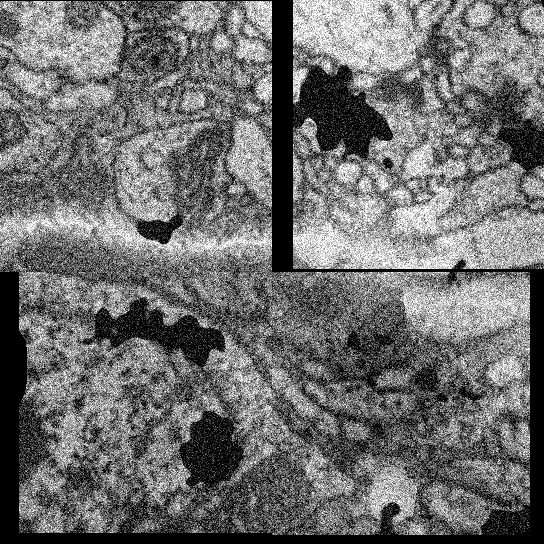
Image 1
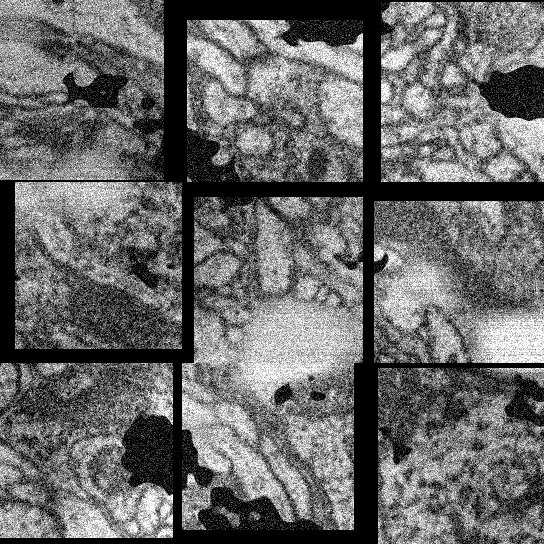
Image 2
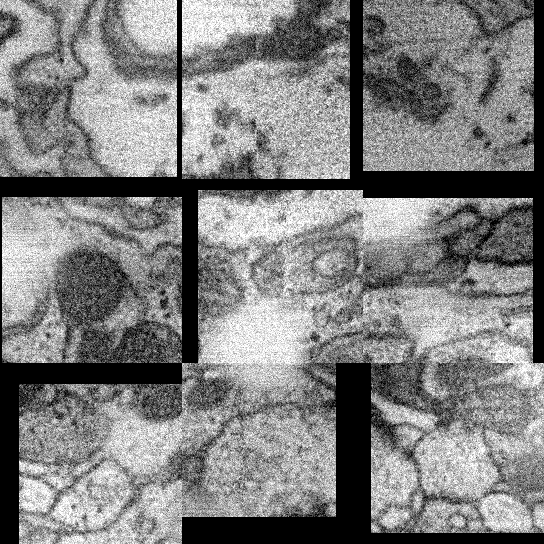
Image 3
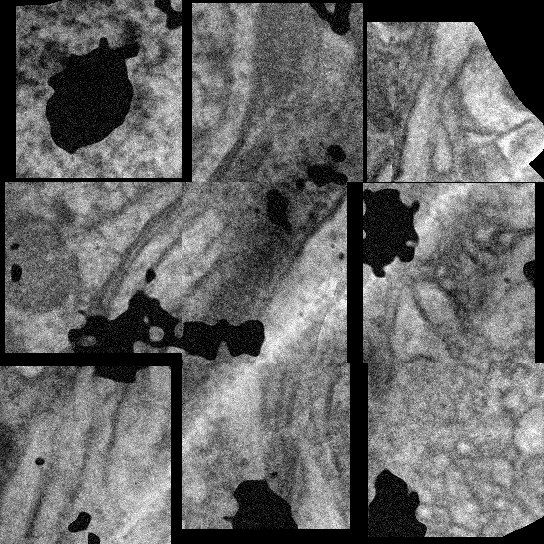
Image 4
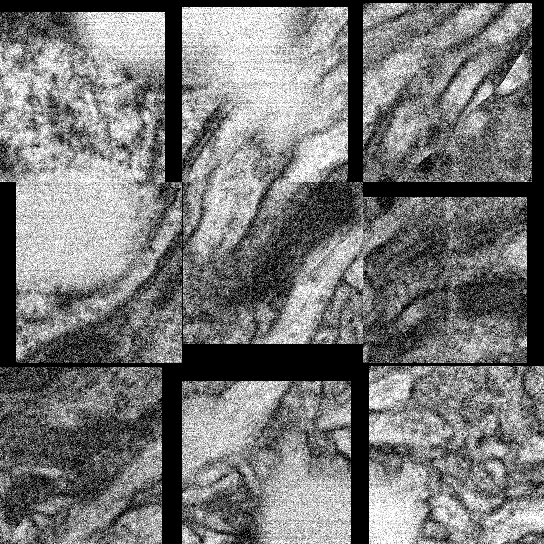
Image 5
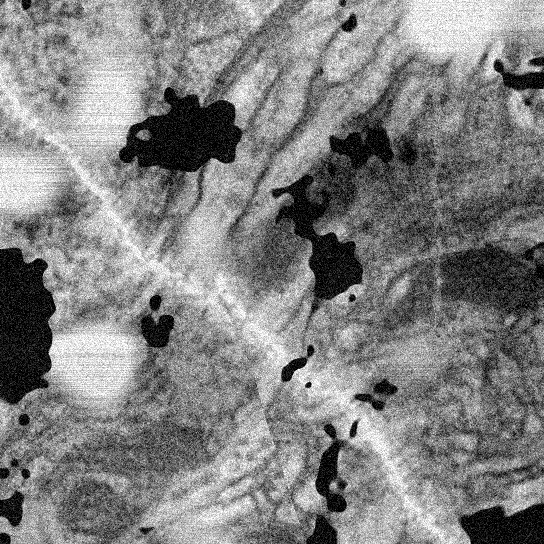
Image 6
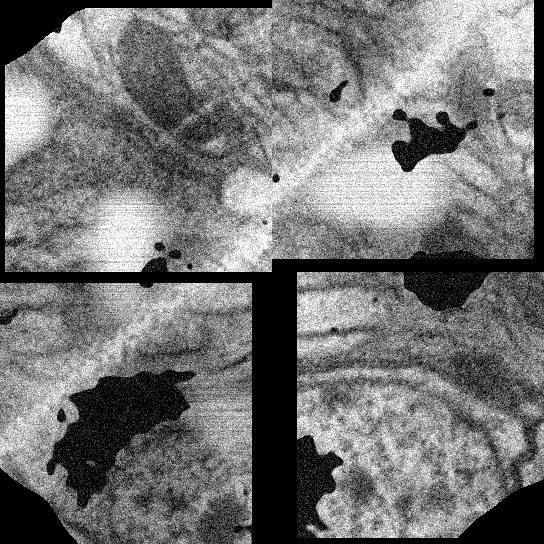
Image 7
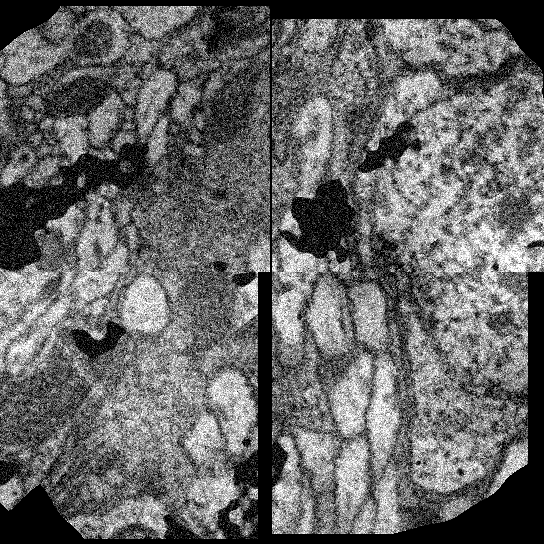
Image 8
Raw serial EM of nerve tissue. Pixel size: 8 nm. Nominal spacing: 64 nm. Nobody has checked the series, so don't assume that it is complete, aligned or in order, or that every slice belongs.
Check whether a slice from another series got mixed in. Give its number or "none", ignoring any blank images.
3

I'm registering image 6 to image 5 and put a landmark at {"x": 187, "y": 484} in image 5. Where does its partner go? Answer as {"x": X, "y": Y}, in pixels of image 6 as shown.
{"x": 199, "y": 507}

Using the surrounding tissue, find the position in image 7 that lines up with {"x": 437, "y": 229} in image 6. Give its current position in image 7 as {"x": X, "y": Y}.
{"x": 148, "y": 151}

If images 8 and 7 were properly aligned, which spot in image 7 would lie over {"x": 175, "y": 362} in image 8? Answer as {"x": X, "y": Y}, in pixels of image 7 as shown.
{"x": 191, "y": 215}

